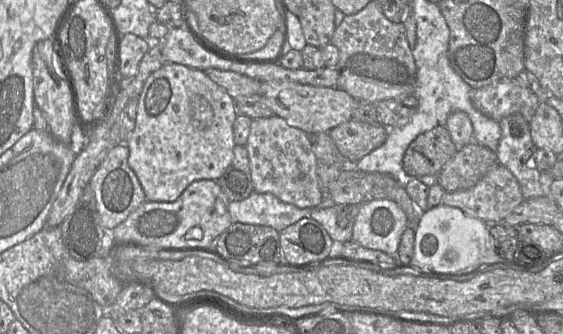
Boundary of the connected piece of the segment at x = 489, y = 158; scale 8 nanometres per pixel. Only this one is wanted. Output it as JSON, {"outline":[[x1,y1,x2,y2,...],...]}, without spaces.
{"outline":[[471,142,457,152,437,174,438,184,445,192,469,189,475,186,497,162,496,153]]}

